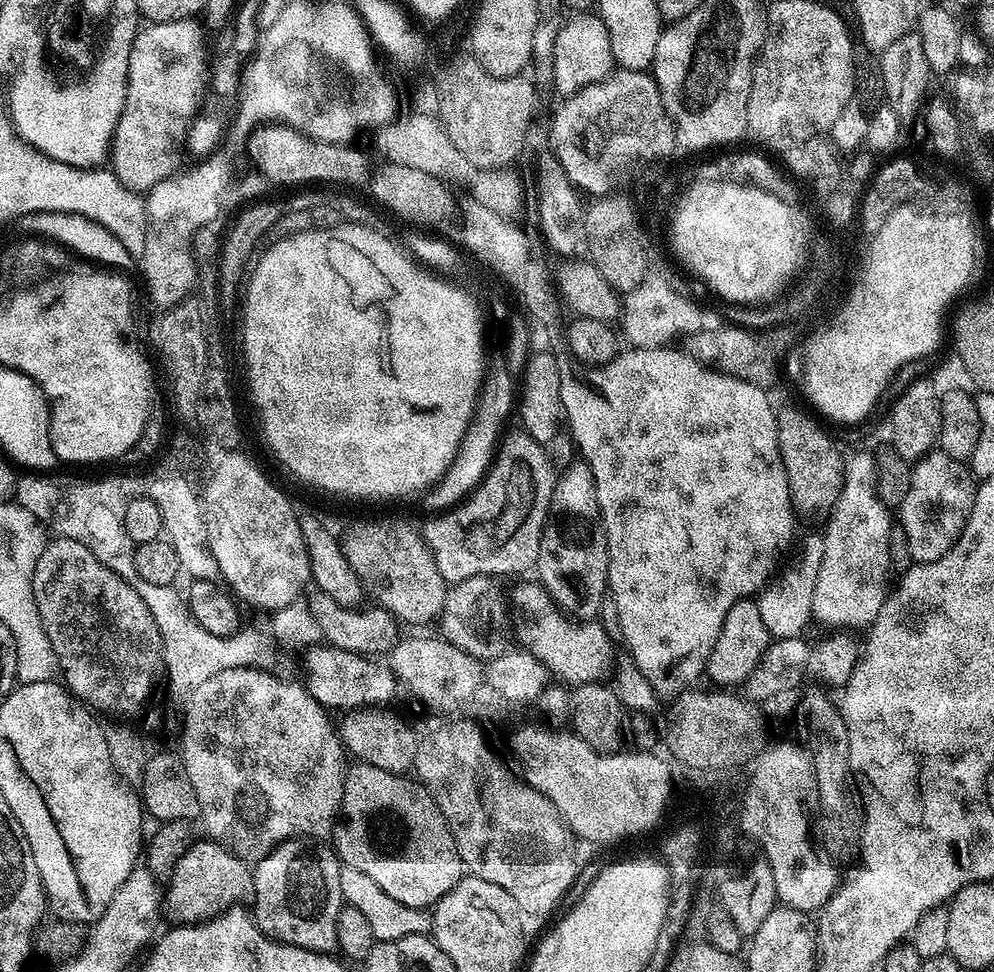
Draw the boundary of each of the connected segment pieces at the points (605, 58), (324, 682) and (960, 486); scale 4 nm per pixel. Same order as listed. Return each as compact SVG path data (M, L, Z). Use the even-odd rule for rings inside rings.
M584 10L579 14L572 14L565 19L558 30L558 38L554 38L554 54L552 55L552 63L550 65L552 71L552 84L561 92L561 97L567 98L573 96L576 92L604 80L614 71L614 61L612 51L610 50L610 34L606 30L604 20L598 14Z
M331 646L309 647L303 656L304 668L308 671L307 690L325 710L333 710L332 708L355 710L365 706L388 706L396 696L396 688L398 689L396 675L387 663L379 664L376 661L379 659Z
M933 450L912 464L910 490L898 509L898 523L906 530L906 542L910 546L913 561L918 564L938 562L942 554L946 554L958 542L966 522L970 518L970 510L974 506L974 498L978 484L967 463L950 458L944 452Z

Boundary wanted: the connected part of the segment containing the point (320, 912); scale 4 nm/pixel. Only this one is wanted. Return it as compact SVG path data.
M293 838L277 844L261 860L255 861L252 873L254 894L250 912L258 930L272 940L280 940L290 946L311 952L335 953L338 914L345 905L342 886L338 886L341 867L339 856L319 839Z

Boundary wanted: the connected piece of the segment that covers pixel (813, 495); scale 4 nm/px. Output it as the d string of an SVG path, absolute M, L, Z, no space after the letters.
M792 404L786 405L785 408L782 406L776 408L778 446L782 454L782 462L786 466L792 507L800 514L820 511L823 513L831 509L844 481L842 456L836 453L831 438L824 433L823 426L825 425L811 411L808 412L803 412L802 409L795 408Z

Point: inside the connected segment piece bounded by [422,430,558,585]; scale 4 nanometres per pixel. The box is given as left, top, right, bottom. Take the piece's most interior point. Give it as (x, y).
(495, 530)

